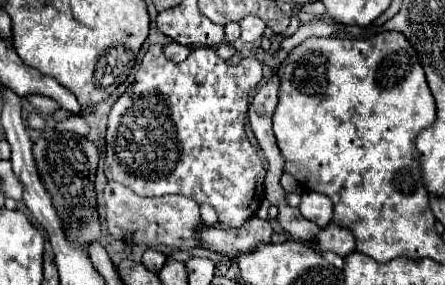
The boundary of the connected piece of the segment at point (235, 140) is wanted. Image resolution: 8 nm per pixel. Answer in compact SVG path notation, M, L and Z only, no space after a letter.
M160 44L150 46L132 90L116 100L108 116L106 178L132 188L140 196L182 194L194 198L200 204L210 204L222 224L240 228L260 208L266 178L262 160L246 136L248 104L250 90L242 86L238 68L222 62L214 48L194 48L184 62L176 64L164 56Z

